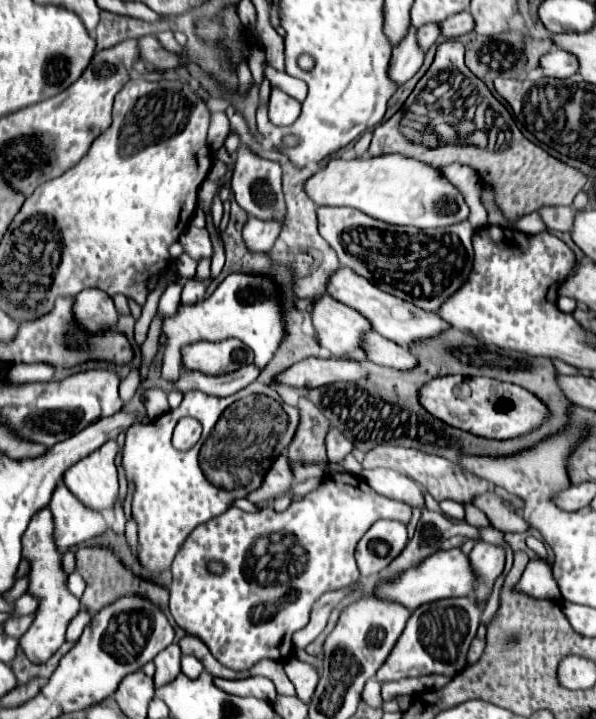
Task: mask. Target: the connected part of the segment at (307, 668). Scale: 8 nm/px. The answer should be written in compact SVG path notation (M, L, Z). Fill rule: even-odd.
M290 658L284 662L284 670L286 670L290 682L296 686L298 698L308 702L312 698L314 688L318 686L318 680L320 680L318 668L314 668L312 664L306 664L298 658Z

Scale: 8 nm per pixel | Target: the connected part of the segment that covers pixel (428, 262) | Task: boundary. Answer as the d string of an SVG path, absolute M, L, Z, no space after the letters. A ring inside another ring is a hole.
M318 208L320 236L334 248L342 266L364 276L380 290L412 302L426 312L438 308L468 280L474 264L470 222L448 228L420 230L410 226L392 226L370 218L356 208Z

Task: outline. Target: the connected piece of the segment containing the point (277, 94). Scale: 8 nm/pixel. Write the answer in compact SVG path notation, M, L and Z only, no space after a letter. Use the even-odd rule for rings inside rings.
M280 88L270 92L270 122L274 126L290 126L300 116L300 102L284 94Z

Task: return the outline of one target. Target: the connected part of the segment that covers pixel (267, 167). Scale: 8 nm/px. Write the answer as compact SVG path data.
M240 146L236 150L236 162L234 162L234 174L232 174L232 192L234 192L236 202L254 218L262 218L262 220L278 218L278 220L282 220L286 216L280 164L266 160L266 158L260 158L248 146Z

